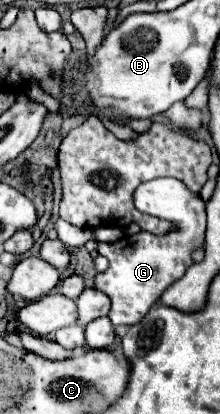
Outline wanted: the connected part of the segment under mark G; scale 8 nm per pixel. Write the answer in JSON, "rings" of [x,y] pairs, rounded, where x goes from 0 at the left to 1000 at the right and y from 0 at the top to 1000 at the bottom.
{"rings":[[[709,430],[682,440],[636,444],[609,469],[609,493],[636,512],[745,527],[782,536],[800,551],[700,570],[682,560],[627,560],[609,570],[564,570],[555,580],[518,589],[445,585],[427,575],[427,560],[409,551],[345,551],[291,531],[264,531],[245,541],[264,560],[264,580],[291,589],[373,589],[400,580],[427,580],[445,589],[445,614],[482,618],[500,643],[482,657],[436,662],[427,696],[473,705],[509,725],[509,744],[491,754],[491,768],[518,787],[609,787],[627,783],[664,754],[709,734],[727,710],[800,676],[836,667],[855,643],[873,638],[873,609],[891,599],[927,594],[927,483],[900,464],[873,464],[845,444],[818,444],[800,430]]]}

